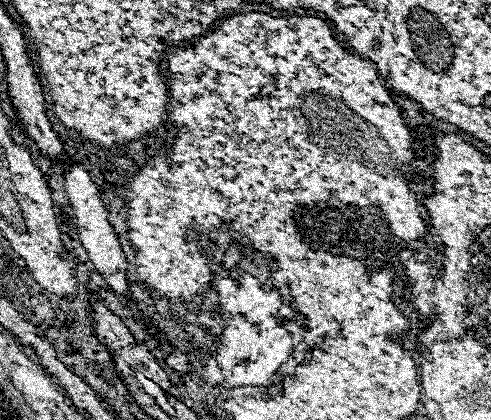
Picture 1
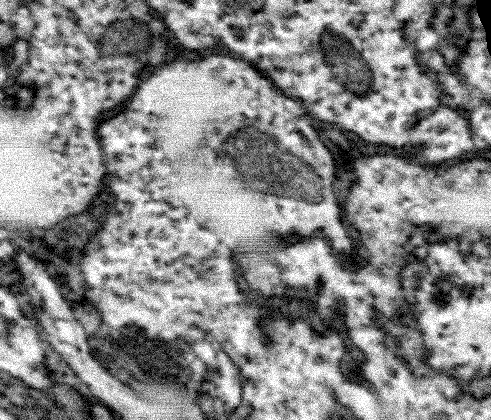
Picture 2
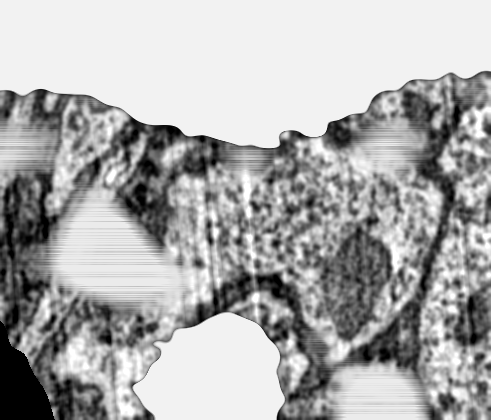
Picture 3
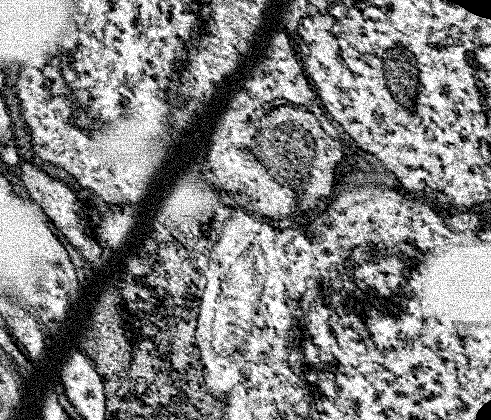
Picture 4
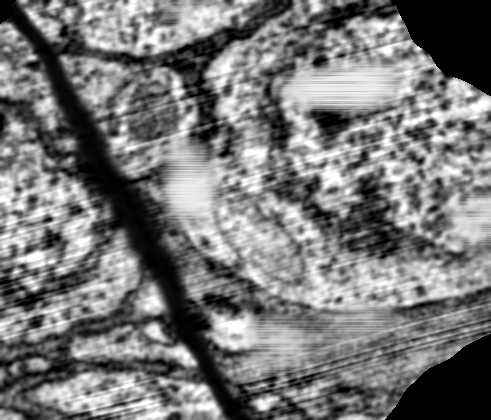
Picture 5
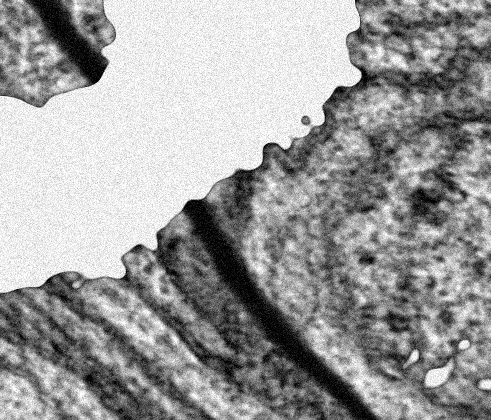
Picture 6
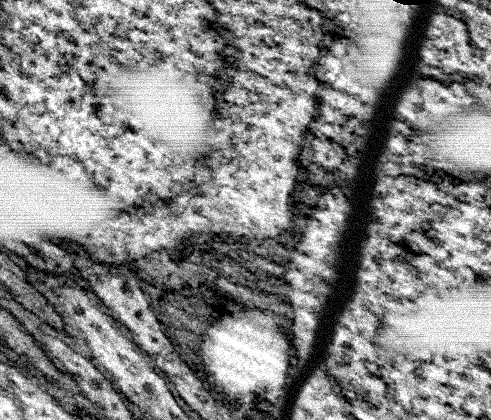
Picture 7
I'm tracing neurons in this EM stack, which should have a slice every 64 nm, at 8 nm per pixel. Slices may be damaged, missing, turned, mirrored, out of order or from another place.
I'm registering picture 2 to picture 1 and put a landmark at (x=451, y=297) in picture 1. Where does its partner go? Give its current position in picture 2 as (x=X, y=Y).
(x=407, y=324)

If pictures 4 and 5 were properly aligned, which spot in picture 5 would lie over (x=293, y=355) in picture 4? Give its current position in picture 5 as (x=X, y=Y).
(x=338, y=212)

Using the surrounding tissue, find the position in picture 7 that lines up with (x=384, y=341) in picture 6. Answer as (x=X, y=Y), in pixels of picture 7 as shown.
(x=360, y=385)

